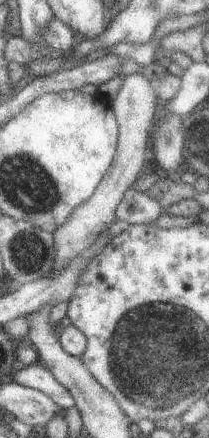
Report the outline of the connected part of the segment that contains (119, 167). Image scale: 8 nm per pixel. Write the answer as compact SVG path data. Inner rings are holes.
M136 73L126 75L114 98L109 99L118 125L114 158L110 161L104 176L94 188L90 198L82 204L78 204L74 208L74 212L70 212L70 218L66 218L66 222L52 232L54 264L52 264L52 270L48 272L48 277L54 276L54 272L62 270L72 258L82 254L92 244L99 232L102 232L106 226L115 220L114 211L118 202L122 200L122 195L126 192L126 189L137 180L142 168L146 134L150 130L150 122L152 122L158 100L156 85L148 81L148 78L143 74Z

